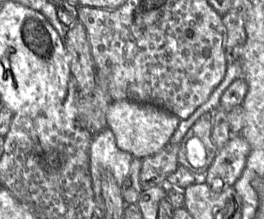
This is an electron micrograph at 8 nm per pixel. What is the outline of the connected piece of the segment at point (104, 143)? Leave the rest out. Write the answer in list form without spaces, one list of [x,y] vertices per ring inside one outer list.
[[[104,128],[93,136],[90,146],[90,159],[95,177],[109,171],[121,188],[129,171],[133,156],[117,147],[114,133]]]

